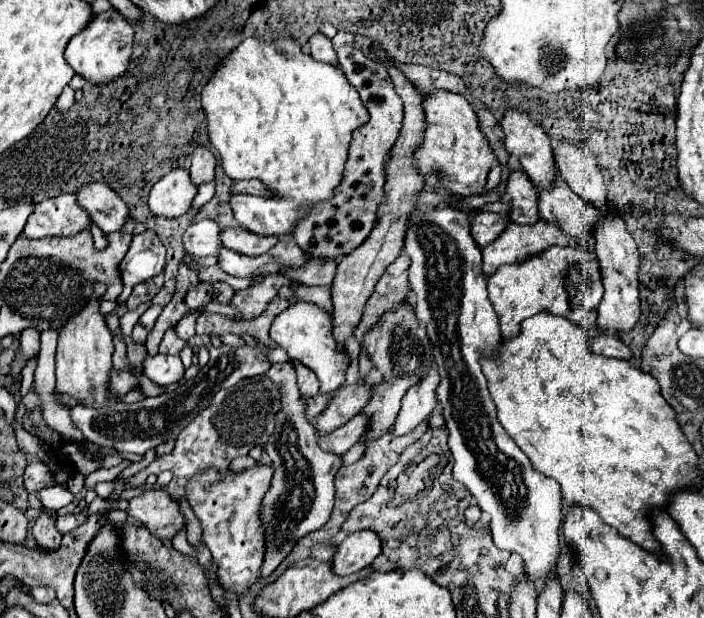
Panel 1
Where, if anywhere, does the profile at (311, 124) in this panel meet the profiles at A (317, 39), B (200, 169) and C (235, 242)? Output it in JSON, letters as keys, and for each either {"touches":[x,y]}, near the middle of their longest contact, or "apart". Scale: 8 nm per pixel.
{"A":{"touches":[320,60]},"B":{"touches":[213,150]},"C":{"touches":[256,233]}}

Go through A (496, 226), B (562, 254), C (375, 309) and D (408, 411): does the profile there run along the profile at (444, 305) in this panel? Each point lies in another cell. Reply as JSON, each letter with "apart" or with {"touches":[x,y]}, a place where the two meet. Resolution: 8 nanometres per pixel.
{"A":{"touches":[471,234]},"B":{"touches":[493,309]},"C":{"touches":[408,272]},"D":{"touches":[438,383]}}

